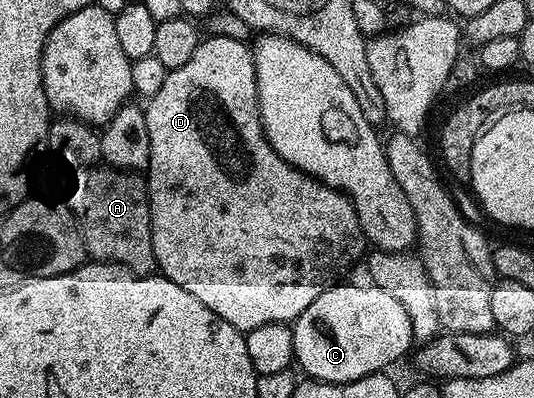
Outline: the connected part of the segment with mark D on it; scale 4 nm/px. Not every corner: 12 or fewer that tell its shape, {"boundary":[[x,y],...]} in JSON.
{"boundary":[[251,48],[147,98],[156,269],[246,334],[366,253],[264,138]]}

